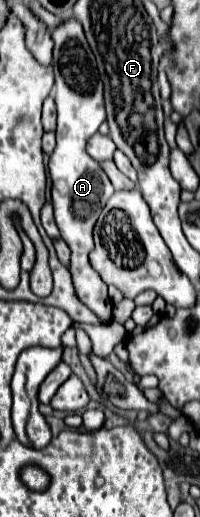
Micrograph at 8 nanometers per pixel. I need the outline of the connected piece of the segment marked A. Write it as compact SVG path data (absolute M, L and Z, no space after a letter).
M69 19L53 31L53 69L55 69L55 103L57 103L57 147L49 159L49 177L51 177L51 199L55 209L55 221L61 231L63 241L71 247L71 275L77 297L101 319L111 317L107 285L89 265L89 251L93 249L93 227L105 203L113 195L113 185L101 165L89 157L85 145L87 139L97 133L99 125L105 121L105 103L103 103L103 83L89 49L89 43L83 35L79 21Z

